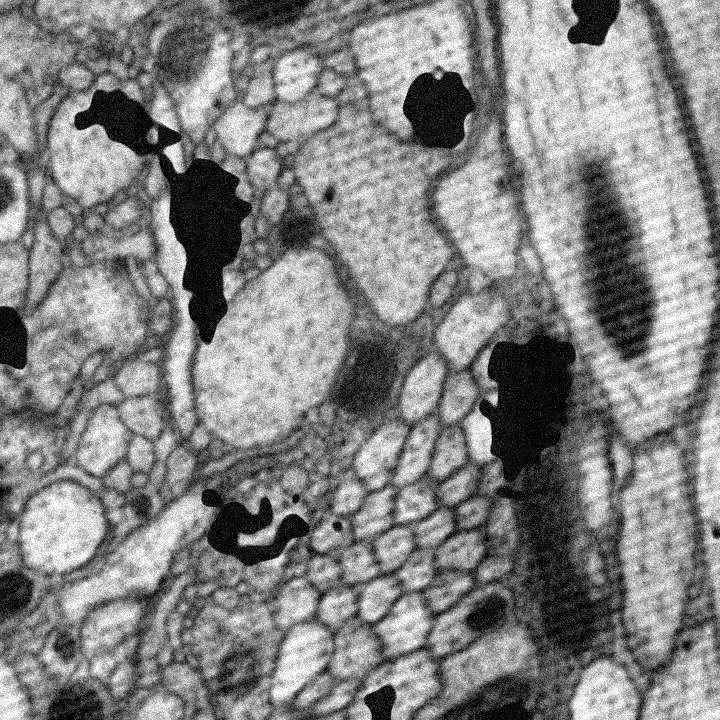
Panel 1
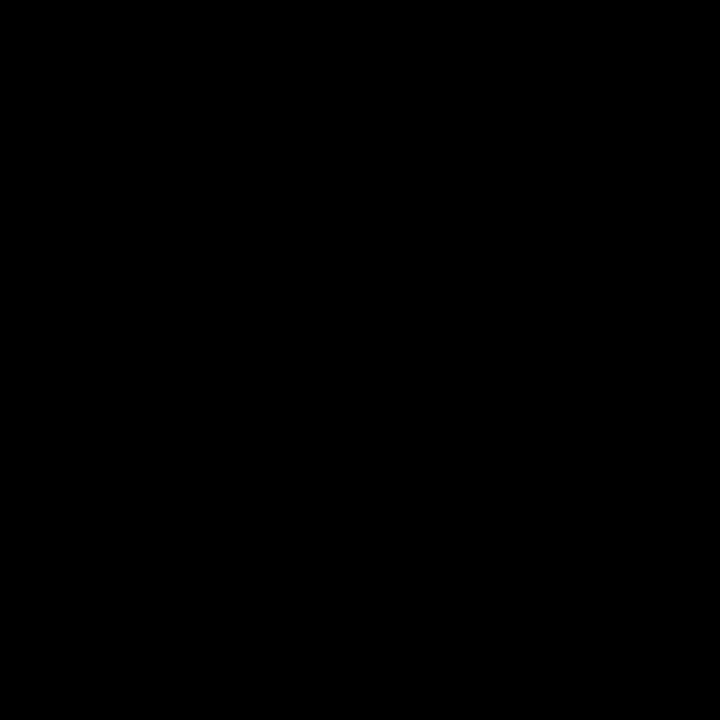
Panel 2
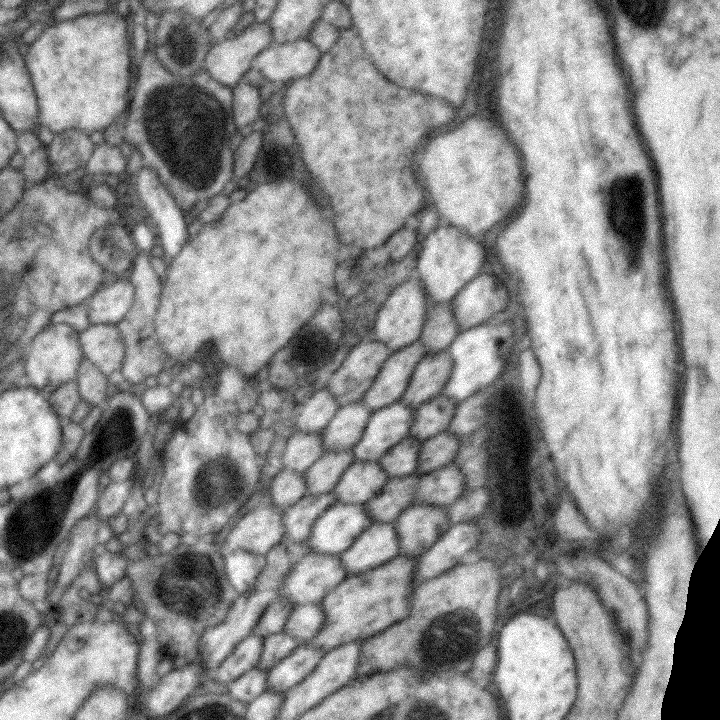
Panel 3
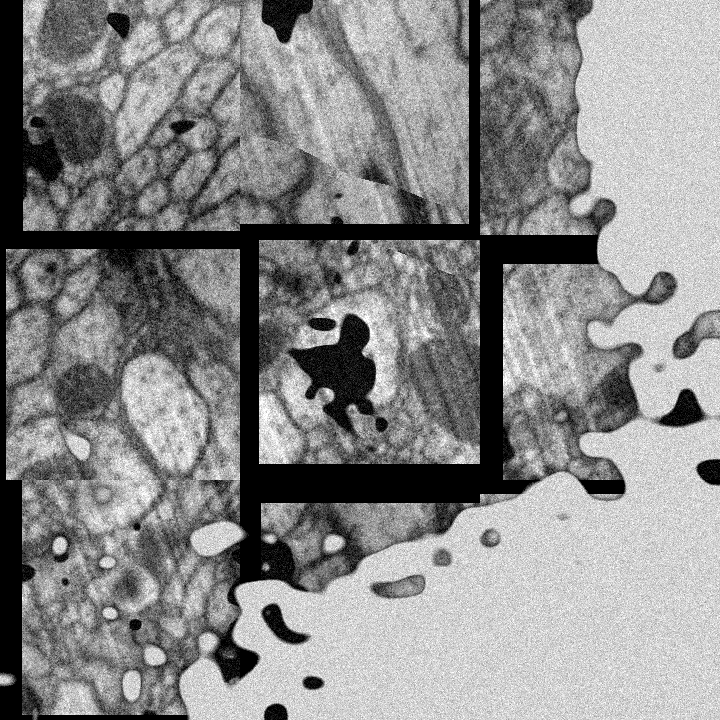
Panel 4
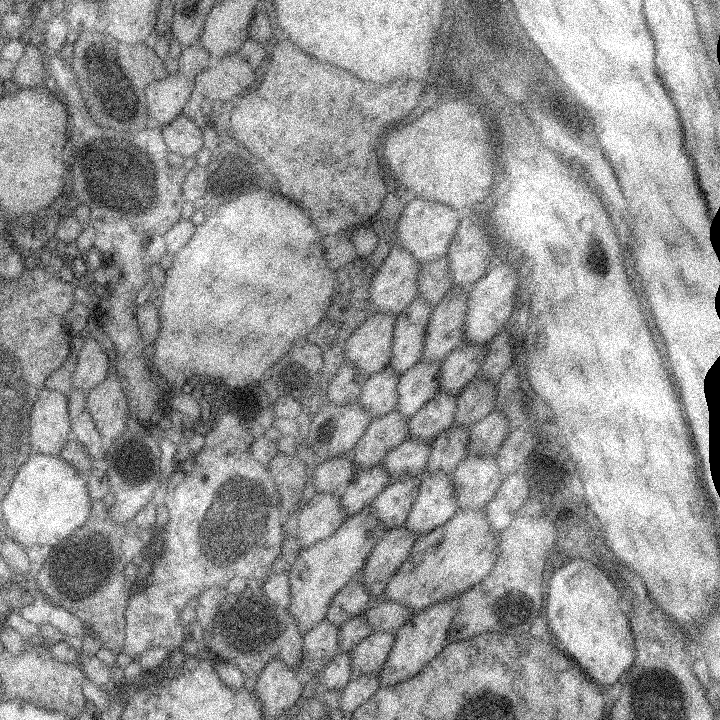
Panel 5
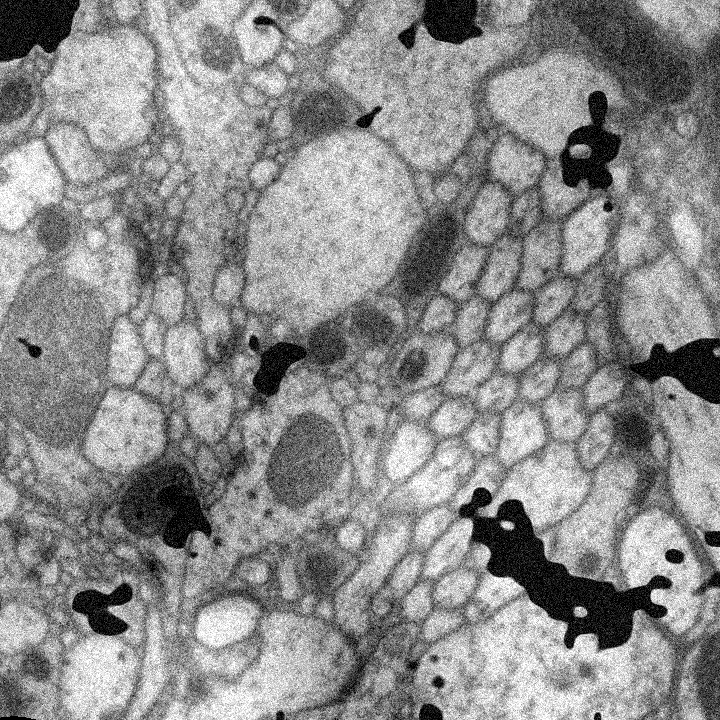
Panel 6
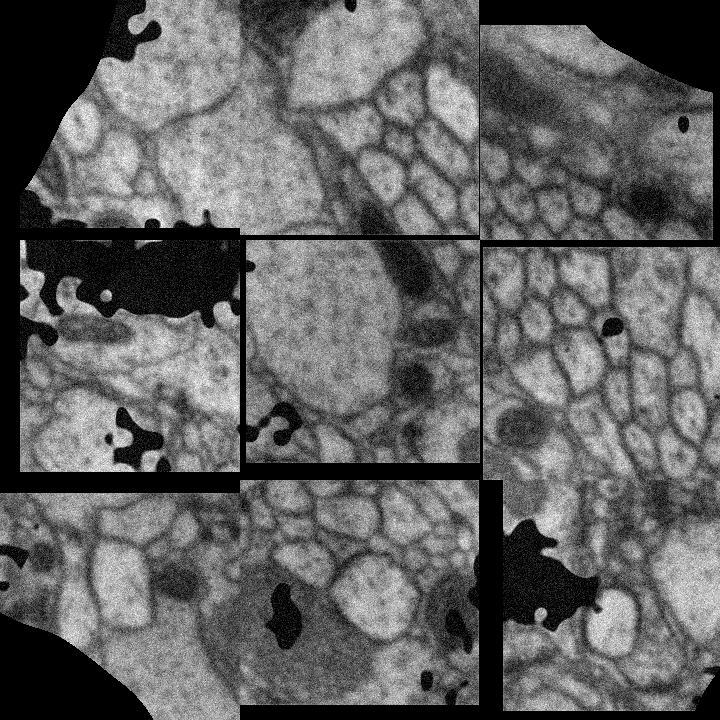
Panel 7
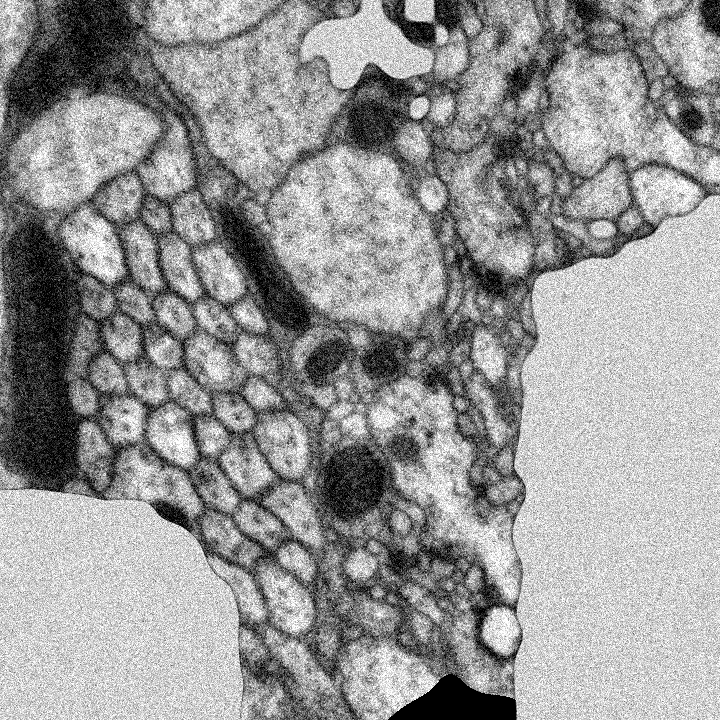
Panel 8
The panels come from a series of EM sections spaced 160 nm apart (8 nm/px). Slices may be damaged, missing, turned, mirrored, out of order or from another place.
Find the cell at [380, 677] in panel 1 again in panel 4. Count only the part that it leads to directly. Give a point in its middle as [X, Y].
[15, 349]

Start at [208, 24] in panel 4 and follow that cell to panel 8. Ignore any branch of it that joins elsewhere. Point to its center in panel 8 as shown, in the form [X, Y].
[212, 437]

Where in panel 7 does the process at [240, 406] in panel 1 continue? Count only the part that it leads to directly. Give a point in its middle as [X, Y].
[326, 314]

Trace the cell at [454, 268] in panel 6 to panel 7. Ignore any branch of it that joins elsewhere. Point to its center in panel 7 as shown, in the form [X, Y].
[414, 220]

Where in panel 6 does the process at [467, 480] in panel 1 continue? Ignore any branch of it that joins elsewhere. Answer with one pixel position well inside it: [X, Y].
[550, 300]

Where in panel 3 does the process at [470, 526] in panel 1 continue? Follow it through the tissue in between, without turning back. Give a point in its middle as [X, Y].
[438, 452]

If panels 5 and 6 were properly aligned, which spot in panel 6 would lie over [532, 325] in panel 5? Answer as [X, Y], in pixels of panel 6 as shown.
[607, 280]

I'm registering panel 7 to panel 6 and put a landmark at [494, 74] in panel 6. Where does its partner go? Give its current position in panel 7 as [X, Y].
[272, 117]

